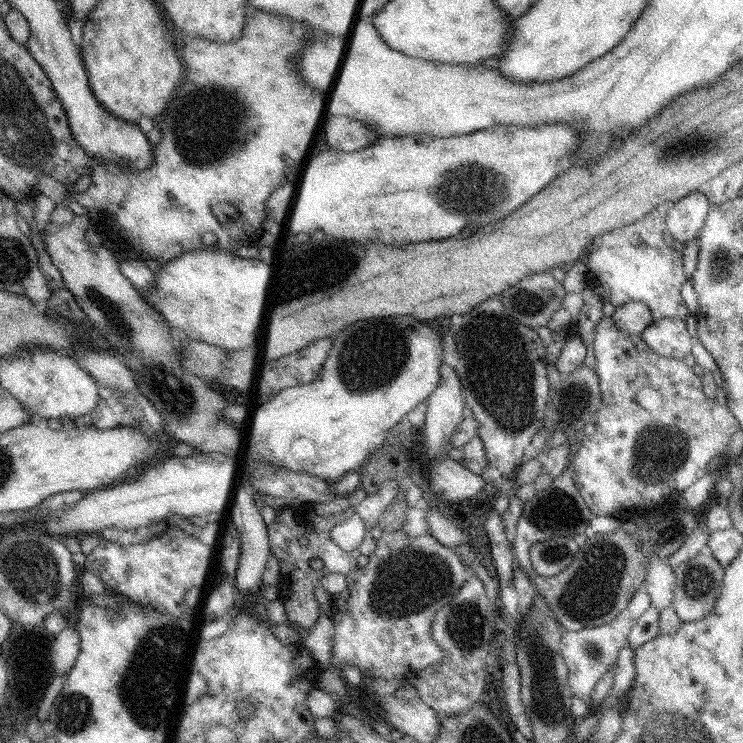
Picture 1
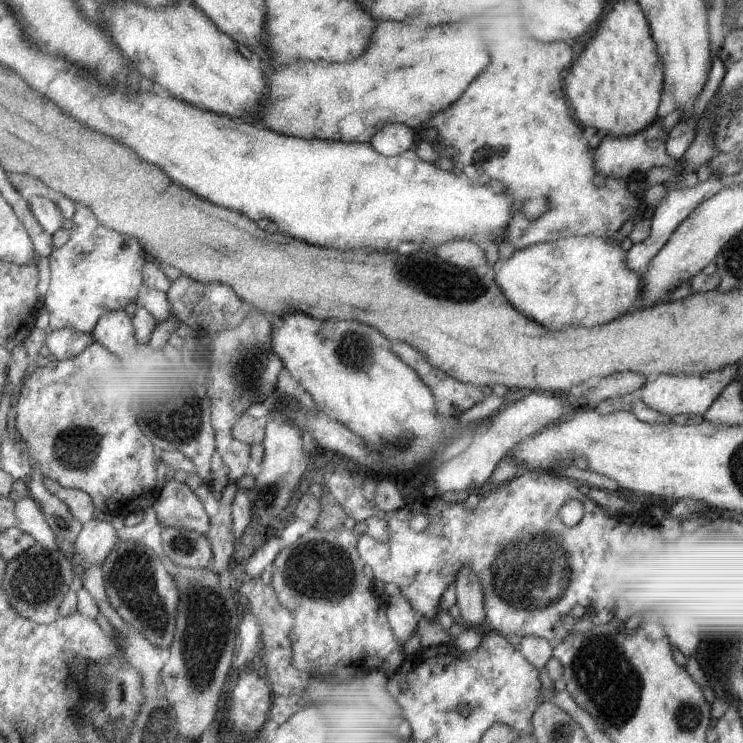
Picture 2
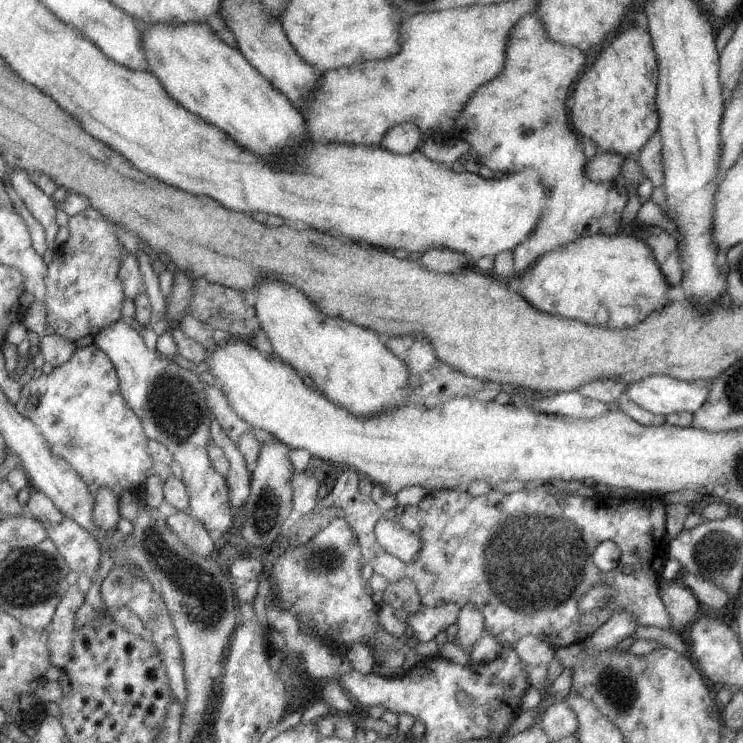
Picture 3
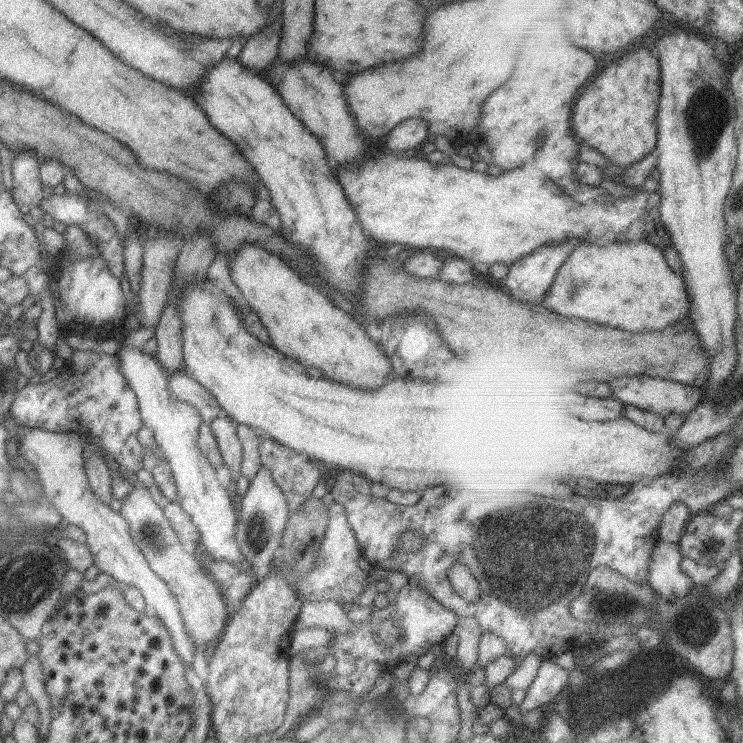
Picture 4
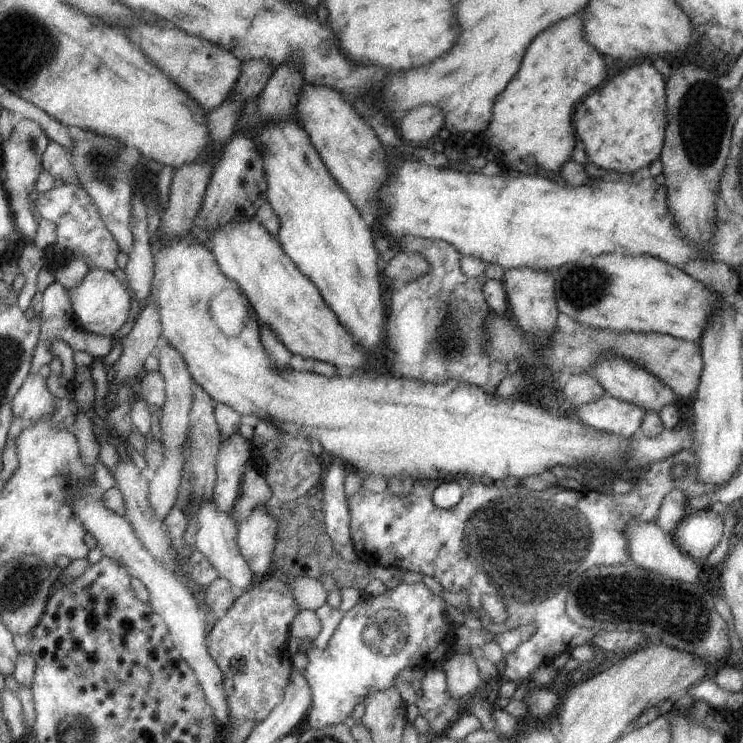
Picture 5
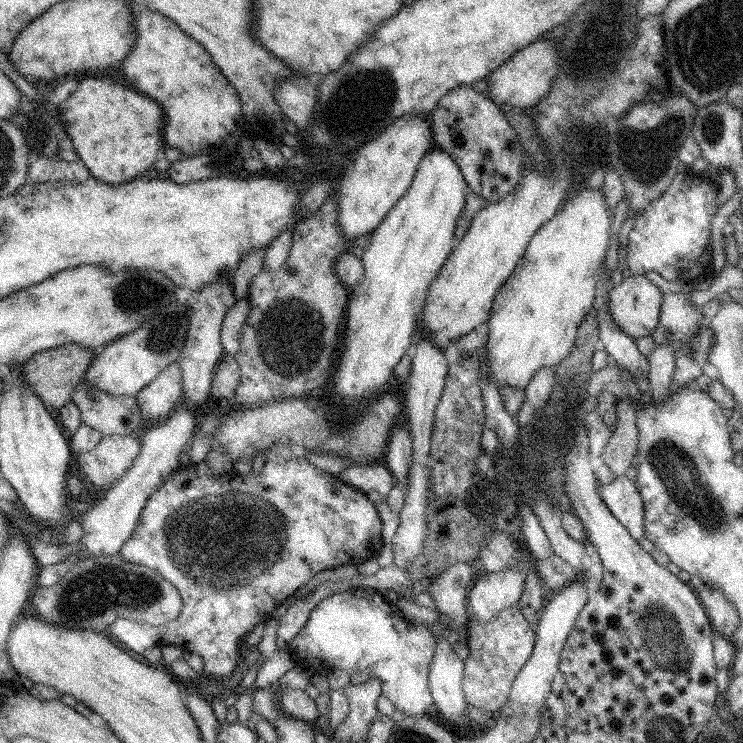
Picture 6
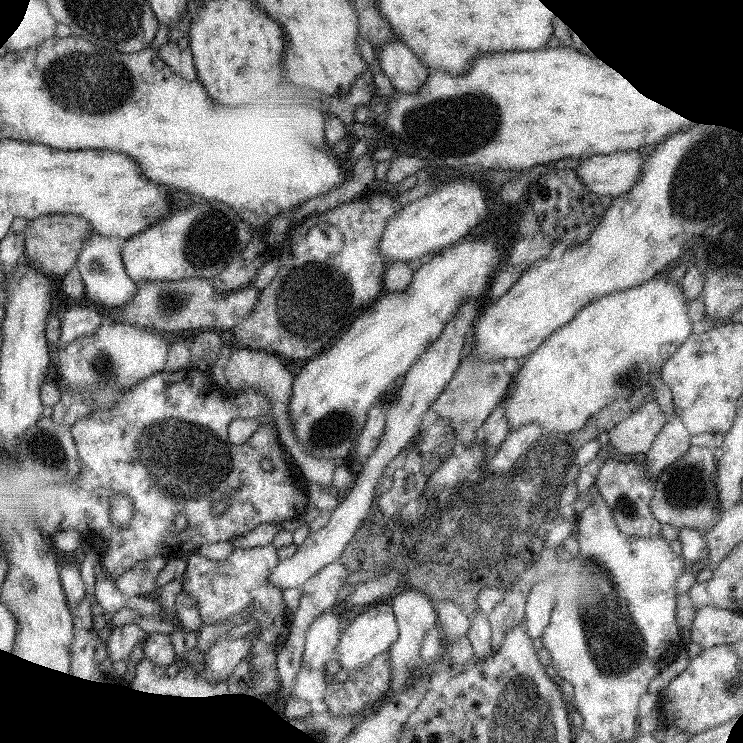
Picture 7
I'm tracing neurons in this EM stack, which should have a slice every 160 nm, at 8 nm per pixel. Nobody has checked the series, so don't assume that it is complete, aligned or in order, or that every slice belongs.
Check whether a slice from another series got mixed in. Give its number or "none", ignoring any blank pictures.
none

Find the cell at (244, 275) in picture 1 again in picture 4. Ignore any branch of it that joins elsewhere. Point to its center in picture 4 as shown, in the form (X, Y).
(627, 286)

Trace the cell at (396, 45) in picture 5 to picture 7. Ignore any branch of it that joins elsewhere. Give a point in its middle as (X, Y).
(447, 13)

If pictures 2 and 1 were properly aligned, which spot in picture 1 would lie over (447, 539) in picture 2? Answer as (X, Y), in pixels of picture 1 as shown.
(278, 534)

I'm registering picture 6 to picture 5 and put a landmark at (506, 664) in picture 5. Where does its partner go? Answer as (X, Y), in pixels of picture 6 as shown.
(236, 664)

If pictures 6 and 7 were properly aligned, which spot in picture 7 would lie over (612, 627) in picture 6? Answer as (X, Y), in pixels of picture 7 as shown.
(479, 706)

